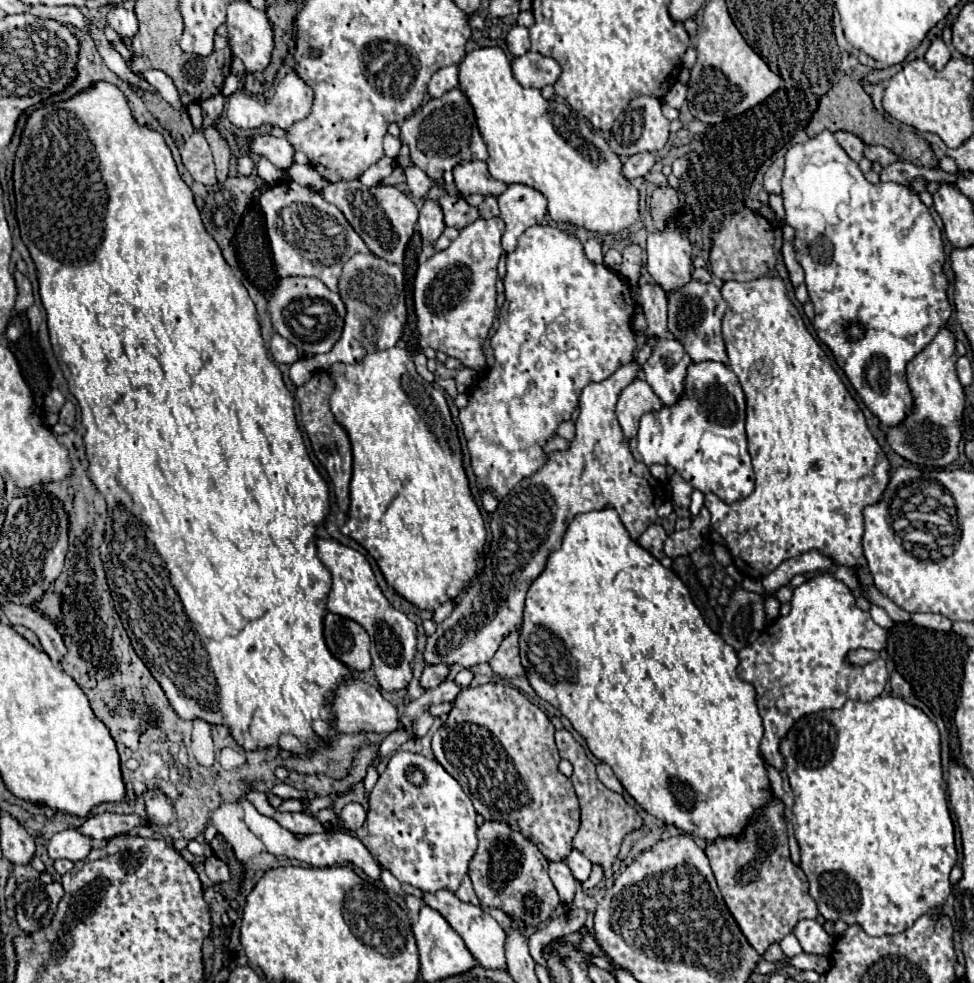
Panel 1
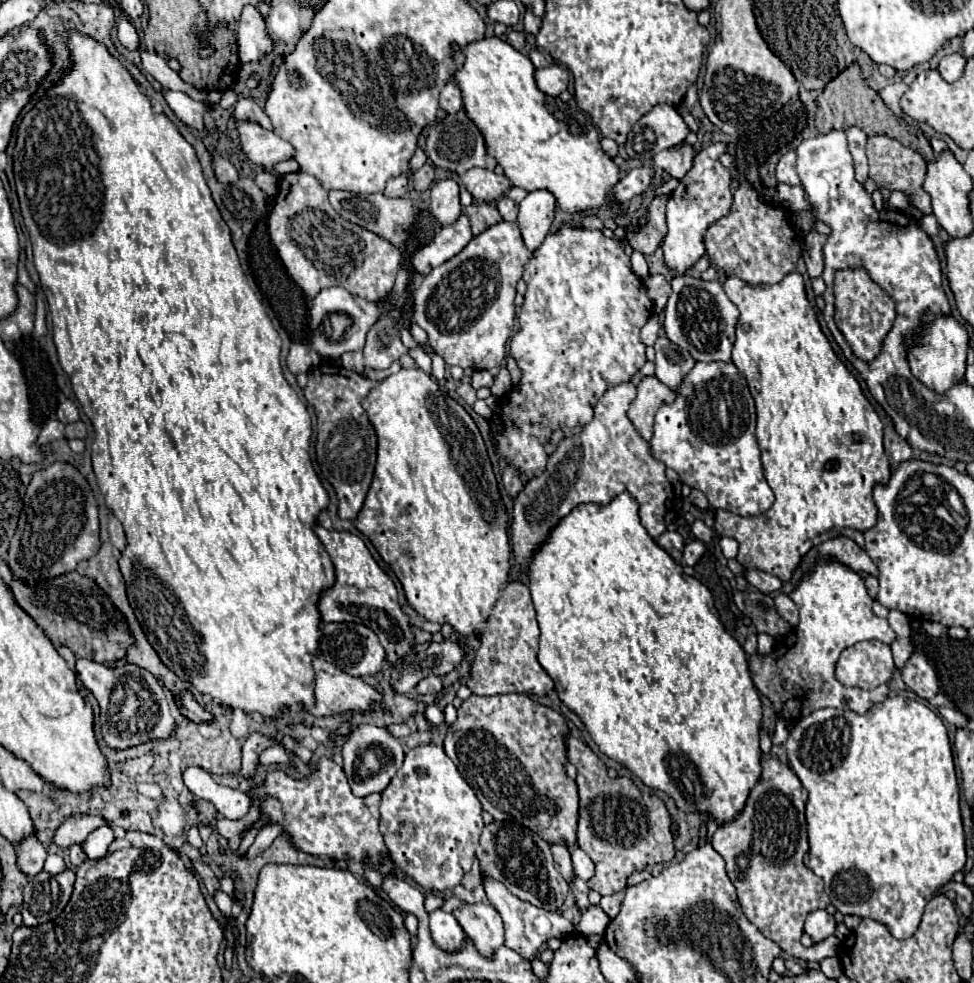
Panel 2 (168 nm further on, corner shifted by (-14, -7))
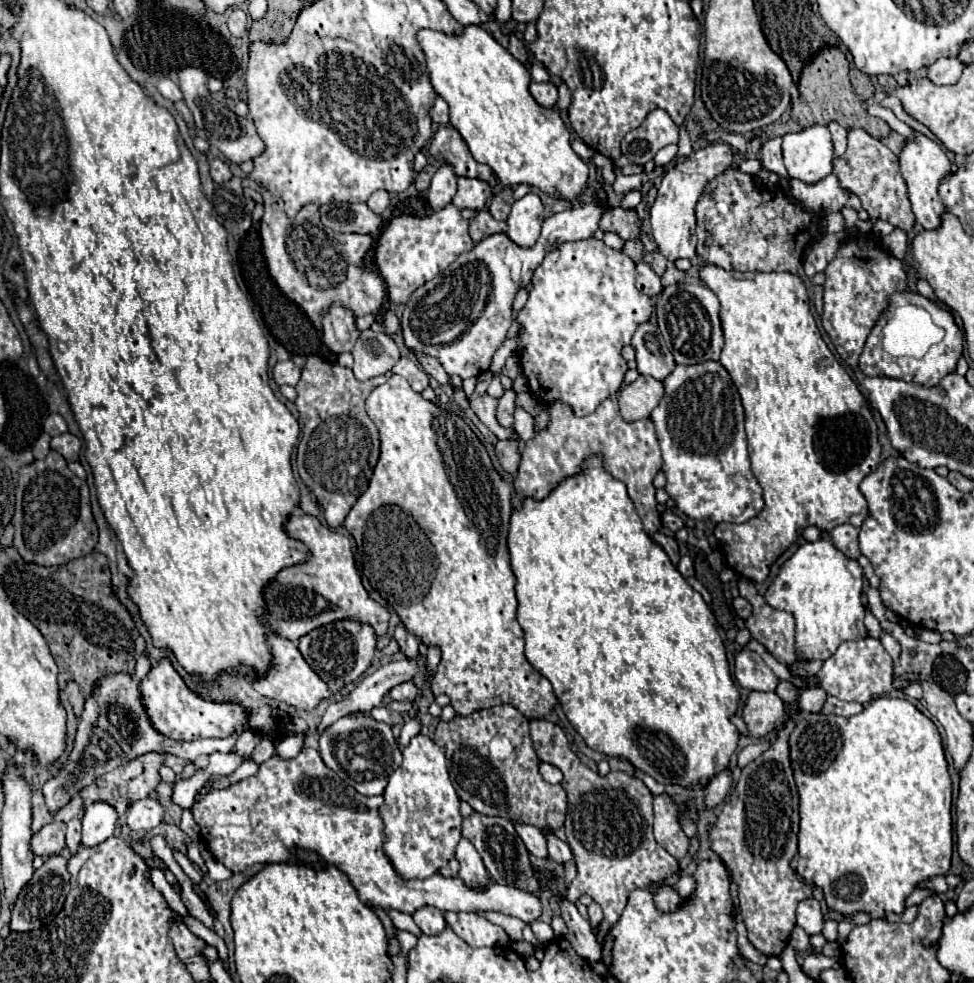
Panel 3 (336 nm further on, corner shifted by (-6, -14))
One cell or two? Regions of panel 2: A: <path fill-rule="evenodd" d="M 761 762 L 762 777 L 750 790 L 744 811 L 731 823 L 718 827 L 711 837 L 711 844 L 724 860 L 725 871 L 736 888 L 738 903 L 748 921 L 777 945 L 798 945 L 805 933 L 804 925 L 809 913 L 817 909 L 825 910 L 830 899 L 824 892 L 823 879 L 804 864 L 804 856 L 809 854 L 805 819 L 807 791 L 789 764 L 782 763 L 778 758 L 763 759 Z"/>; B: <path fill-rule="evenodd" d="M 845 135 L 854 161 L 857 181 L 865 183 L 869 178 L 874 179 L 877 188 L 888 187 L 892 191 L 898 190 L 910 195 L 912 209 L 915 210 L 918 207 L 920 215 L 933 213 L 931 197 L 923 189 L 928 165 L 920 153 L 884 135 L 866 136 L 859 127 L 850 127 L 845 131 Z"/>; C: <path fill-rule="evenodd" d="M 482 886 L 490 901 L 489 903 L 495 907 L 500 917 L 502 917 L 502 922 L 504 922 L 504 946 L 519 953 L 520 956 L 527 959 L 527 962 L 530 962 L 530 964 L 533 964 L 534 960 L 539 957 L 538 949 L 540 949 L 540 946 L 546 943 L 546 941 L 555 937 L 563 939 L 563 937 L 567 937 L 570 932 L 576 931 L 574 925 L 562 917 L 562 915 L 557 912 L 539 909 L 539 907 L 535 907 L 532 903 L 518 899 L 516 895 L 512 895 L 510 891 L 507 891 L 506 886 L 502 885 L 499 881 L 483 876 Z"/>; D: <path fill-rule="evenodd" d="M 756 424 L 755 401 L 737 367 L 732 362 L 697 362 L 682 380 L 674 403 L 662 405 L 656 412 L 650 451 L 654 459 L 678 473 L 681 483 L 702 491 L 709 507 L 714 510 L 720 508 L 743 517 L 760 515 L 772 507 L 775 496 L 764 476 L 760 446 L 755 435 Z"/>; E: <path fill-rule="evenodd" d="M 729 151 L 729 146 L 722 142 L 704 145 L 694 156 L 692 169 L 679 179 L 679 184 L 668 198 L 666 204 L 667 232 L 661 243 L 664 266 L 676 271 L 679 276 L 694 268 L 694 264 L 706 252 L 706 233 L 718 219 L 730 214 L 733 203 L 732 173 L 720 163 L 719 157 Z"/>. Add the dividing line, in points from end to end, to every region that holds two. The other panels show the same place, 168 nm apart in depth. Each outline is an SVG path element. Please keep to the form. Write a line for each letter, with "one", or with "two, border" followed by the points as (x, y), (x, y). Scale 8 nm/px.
A: one
B: two, border (868, 136), (865, 154), (869, 177)
C: one
D: one
E: one

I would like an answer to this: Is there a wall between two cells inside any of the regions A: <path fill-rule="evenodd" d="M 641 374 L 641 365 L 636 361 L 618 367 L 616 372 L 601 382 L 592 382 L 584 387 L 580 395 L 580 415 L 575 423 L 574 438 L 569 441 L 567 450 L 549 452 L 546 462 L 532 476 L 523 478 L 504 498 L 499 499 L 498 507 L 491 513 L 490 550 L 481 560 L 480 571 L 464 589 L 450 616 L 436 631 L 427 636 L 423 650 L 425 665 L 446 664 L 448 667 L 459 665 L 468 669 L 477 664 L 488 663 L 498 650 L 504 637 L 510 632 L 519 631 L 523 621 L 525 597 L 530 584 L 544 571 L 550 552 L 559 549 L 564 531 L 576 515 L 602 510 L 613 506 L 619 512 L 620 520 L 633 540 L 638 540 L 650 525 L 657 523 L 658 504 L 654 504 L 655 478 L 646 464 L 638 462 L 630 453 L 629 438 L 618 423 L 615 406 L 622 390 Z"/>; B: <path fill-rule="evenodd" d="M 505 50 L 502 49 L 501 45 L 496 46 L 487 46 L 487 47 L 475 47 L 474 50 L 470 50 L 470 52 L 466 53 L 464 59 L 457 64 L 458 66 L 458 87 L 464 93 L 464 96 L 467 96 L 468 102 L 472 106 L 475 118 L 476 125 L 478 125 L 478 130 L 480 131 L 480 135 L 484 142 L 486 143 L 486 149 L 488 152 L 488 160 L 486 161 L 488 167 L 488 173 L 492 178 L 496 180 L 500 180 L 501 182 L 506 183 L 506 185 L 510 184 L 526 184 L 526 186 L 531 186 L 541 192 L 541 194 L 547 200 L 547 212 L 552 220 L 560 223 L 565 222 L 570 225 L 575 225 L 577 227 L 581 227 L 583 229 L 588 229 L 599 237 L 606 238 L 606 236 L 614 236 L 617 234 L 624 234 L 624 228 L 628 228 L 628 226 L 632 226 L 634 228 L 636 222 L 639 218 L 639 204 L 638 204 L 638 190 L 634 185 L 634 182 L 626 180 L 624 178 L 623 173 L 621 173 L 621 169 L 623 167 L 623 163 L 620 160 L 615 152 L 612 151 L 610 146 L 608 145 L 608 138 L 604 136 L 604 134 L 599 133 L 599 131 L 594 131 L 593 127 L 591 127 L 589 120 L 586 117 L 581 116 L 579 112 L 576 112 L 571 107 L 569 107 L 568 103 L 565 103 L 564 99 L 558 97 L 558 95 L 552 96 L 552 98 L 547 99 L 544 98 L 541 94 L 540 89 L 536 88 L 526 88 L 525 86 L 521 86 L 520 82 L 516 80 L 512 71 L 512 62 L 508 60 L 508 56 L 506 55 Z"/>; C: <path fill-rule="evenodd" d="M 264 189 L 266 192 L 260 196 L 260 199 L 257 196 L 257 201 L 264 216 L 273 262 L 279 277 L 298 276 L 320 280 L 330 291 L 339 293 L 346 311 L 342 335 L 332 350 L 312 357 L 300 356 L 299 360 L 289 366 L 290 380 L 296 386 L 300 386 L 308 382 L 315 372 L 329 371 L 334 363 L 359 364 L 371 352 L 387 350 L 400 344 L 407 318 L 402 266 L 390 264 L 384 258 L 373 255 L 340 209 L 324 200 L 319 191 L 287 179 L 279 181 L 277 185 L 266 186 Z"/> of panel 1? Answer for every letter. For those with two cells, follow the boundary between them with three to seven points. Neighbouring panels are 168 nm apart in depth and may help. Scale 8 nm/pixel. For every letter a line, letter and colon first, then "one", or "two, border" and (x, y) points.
A: one
B: one
C: two, border (371, 253), (357, 252), (342, 267), (338, 281), (339, 292)

